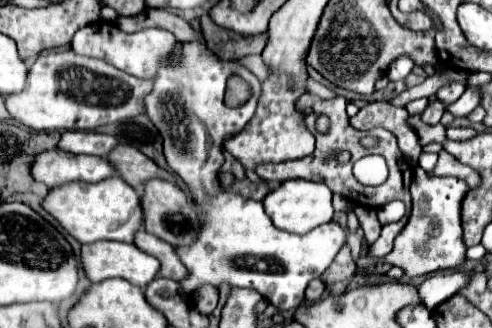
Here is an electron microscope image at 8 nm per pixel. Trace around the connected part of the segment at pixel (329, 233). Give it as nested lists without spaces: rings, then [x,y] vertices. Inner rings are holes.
[[[98,20],[76,32],[70,46],[76,54],[106,60],[136,78],[154,82],[150,94],[144,96],[144,110],[164,140],[168,168],[188,186],[190,200],[200,218],[198,238],[190,246],[176,248],[180,262],[188,270],[188,276],[180,280],[182,292],[192,296],[204,284],[228,284],[258,290],[278,310],[298,308],[304,302],[308,282],[320,278],[346,242],[346,230],[336,222],[328,222],[304,236],[290,234],[274,228],[262,202],[222,190],[218,172],[224,164],[224,140],[238,134],[254,116],[260,98],[260,80],[238,60],[220,60],[208,50],[200,20],[192,20],[190,24],[198,32],[198,38],[183,43],[180,62],[176,64],[170,64],[176,36],[158,28],[126,34],[116,22]],[[230,74],[240,74],[252,86],[252,98],[240,108],[228,108],[224,104]]]

